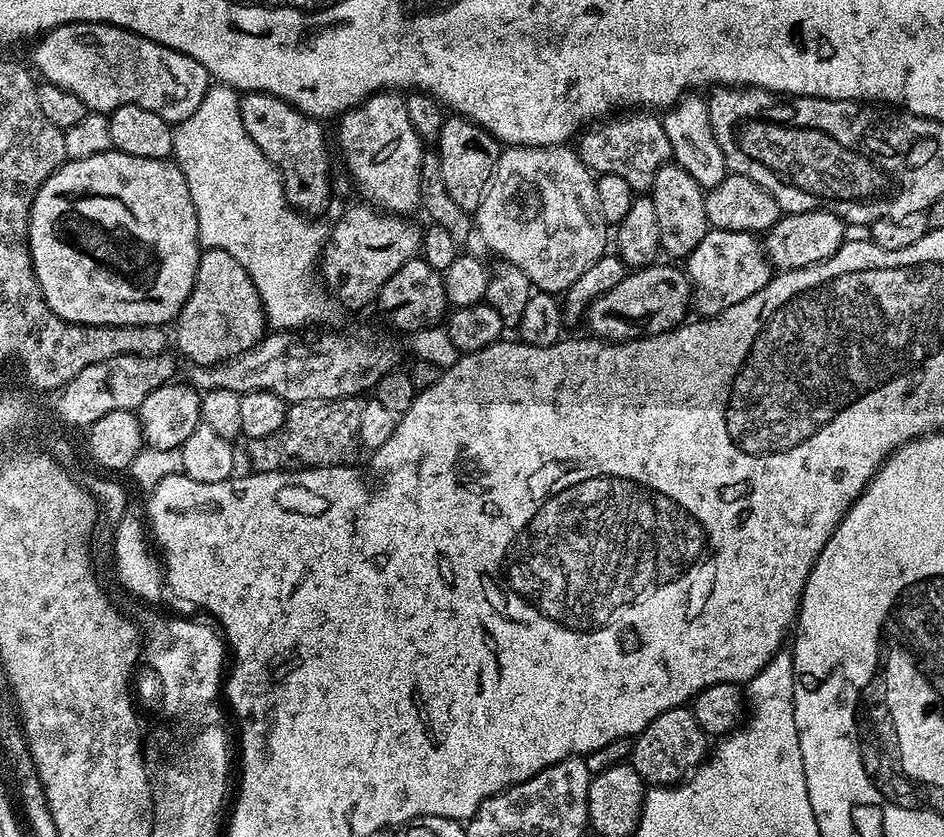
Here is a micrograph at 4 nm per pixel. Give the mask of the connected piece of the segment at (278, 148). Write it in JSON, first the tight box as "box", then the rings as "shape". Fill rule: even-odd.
{"box":[240,92,332,218],"shape":[[[249,92],[240,96],[240,113],[242,122],[250,134],[250,138],[262,150],[262,154],[280,173],[284,181],[284,193],[288,203],[297,212],[304,213],[309,218],[319,217],[319,212],[324,212],[328,208],[328,199],[332,196],[332,180],[328,175],[332,172],[332,164],[328,161],[328,140],[324,137],[324,128],[319,119],[314,116],[307,116],[294,106],[290,106],[282,98],[271,96],[265,92]]]}

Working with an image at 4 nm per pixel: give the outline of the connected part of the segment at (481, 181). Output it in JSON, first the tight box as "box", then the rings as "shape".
{"box":[438,115,502,214],"shape":[[[449,115],[445,119],[438,139],[438,153],[441,158],[443,181],[450,192],[450,197],[469,214],[480,209],[484,191],[496,172],[502,145],[495,136],[485,132],[481,124],[466,120],[462,116]]]}

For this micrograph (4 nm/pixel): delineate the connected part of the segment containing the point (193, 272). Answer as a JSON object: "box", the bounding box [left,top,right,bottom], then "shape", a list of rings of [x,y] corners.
{"box":[28,150,202,328],"shape":[[[109,150],[102,154],[94,154],[90,158],[68,160],[61,164],[60,169],[40,187],[40,193],[36,195],[32,212],[28,216],[28,249],[32,255],[32,265],[38,286],[50,310],[58,314],[58,318],[71,324],[89,324],[99,328],[109,328],[123,324],[171,325],[179,316],[184,303],[190,298],[192,287],[196,285],[202,245],[198,230],[198,214],[190,198],[190,186],[179,166],[171,159],[138,158],[125,152]]]}

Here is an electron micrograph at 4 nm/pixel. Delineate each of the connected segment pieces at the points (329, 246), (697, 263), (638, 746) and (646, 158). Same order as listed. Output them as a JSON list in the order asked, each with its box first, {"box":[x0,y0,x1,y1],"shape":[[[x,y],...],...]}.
[{"box":[318,202,422,308],"shape":[[[360,202],[357,208],[346,209],[344,217],[336,225],[334,223],[331,225],[318,265],[318,272],[324,275],[324,284],[329,288],[327,291],[333,297],[336,295],[348,308],[364,308],[367,304],[375,305],[382,286],[390,282],[391,276],[398,274],[398,270],[402,270],[406,262],[415,260],[421,255],[422,228],[411,224],[412,222],[411,219],[379,211],[364,202]]]},{"box":[686,228,774,318],"shape":[[[721,228],[708,231],[706,238],[702,238],[702,242],[698,242],[698,246],[694,246],[694,250],[688,255],[686,264],[694,308],[704,318],[718,315],[722,310],[750,298],[750,294],[758,294],[758,290],[769,284],[774,275],[774,269],[764,255],[759,235]]]},{"box":[630,707,710,786],"shape":[[[691,707],[671,708],[632,740],[630,763],[648,786],[671,786],[692,775],[710,752],[710,737],[695,720]]]},{"box":[578,110,672,194],"shape":[[[636,110],[631,114],[605,119],[589,127],[579,140],[578,155],[583,164],[587,164],[596,174],[618,174],[618,178],[626,178],[636,194],[647,193],[658,170],[662,170],[662,166],[672,160],[670,138],[661,117],[648,110]]]}]

